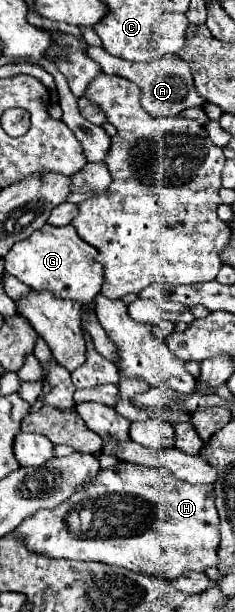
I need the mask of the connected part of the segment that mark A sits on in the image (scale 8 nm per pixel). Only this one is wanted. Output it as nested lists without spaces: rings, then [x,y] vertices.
[[[88,47],[88,55],[96,63],[100,63],[104,73],[118,75],[118,77],[124,77],[124,79],[136,83],[142,91],[142,107],[146,111],[150,111],[152,115],[158,115],[158,117],[172,115],[174,117],[174,115],[180,115],[180,111],[184,111],[186,107],[200,107],[200,105],[206,103],[194,89],[194,79],[190,77],[188,63],[174,57],[174,55],[164,55],[160,59],[148,61],[148,63],[134,63],[134,61],[128,61],[128,59],[114,57],[102,47]]]

